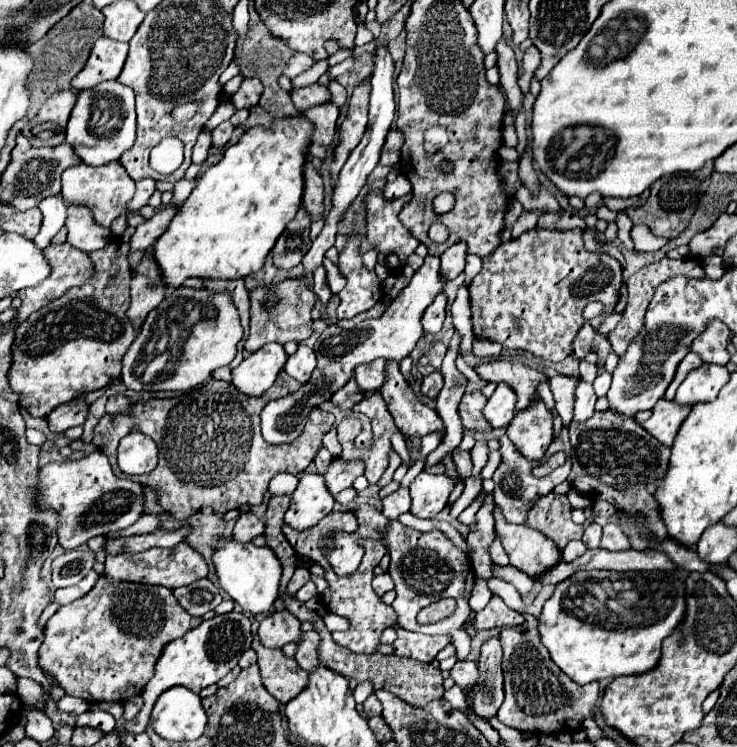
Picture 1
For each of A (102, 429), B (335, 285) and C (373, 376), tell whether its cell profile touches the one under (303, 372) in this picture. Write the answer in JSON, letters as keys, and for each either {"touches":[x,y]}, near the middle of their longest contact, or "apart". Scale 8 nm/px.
{"A":{"touches":[292,377]},"B":"apart","C":"apart"}

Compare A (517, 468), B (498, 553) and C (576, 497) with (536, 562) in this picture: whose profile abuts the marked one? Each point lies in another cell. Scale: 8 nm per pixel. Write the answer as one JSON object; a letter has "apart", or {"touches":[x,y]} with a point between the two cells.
{"A":{"touches":[505,518]},"B":{"touches":[503,548]},"C":"apart"}

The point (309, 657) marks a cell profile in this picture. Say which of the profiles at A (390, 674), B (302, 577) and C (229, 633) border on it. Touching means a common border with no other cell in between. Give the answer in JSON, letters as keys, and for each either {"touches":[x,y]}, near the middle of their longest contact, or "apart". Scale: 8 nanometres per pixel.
{"A":{"touches":[319,645]},"B":"apart","C":"apart"}

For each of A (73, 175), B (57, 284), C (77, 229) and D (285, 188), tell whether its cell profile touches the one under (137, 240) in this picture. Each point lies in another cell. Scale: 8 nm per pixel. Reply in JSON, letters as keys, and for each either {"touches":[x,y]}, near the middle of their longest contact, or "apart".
{"A":{"touches":[152,215]},"B":"apart","C":"apart","D":{"touches":[164,231]}}

